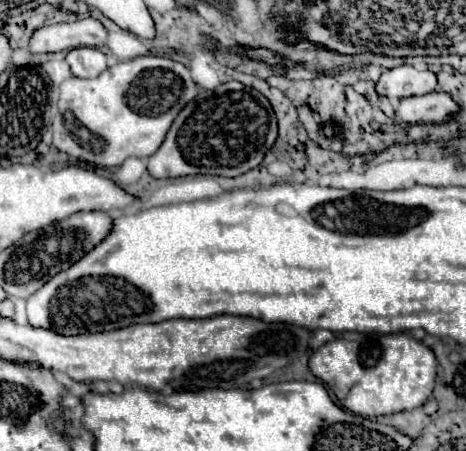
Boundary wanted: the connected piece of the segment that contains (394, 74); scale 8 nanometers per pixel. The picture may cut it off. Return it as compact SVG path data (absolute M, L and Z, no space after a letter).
M401 65L387 69L377 81L377 93L393 99L425 95L435 91L437 75L433 71L419 71L413 65Z

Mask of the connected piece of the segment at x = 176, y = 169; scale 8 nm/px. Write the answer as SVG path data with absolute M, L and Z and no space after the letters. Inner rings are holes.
M205 89L175 117L163 145L147 159L147 169L157 179L185 175L237 177L255 169L277 139L277 119L271 103L255 89Z

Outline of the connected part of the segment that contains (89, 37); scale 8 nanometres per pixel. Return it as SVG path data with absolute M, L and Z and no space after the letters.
M87 17L75 23L59 23L43 27L41 31L33 33L31 49L37 53L53 53L75 47L101 49L103 45L107 45L107 39L109 31L103 27L103 23L93 17Z

